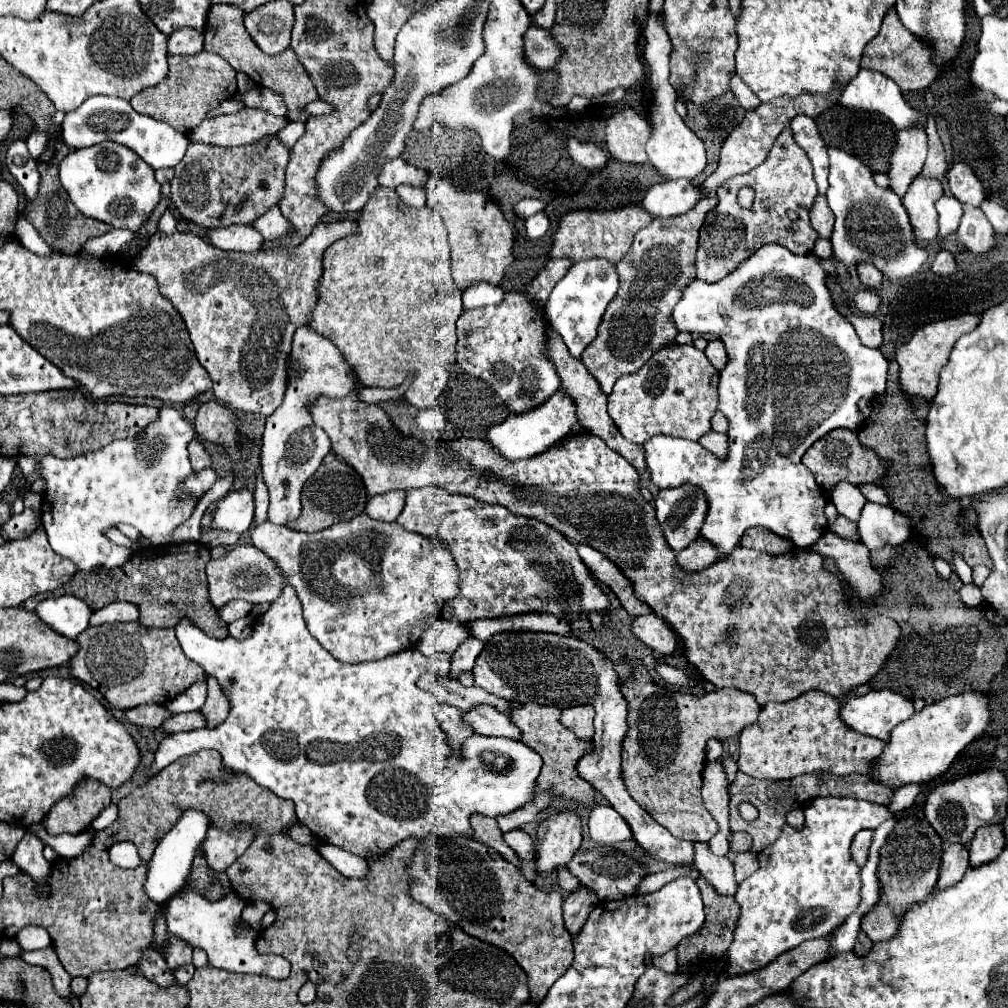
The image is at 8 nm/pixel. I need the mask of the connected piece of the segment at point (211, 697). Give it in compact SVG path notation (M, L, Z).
M207 679L207 701L199 709L199 713L205 717L206 728L214 728L227 719L229 713L229 701L225 695L221 695L221 687L217 687L215 679Z

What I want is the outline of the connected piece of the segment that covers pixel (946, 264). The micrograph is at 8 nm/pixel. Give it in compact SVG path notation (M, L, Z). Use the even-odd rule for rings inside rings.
M941 249L937 255L935 255L935 261L933 261L933 267L931 267L937 275L953 275L953 271L957 269L955 265L955 259L949 251Z

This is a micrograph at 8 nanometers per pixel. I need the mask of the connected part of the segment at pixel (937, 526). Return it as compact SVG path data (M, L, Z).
M895 361L889 363L885 393L877 395L871 401L871 407L873 407L871 417L857 431L857 439L865 449L871 449L881 461L891 463L887 475L883 479L879 479L875 485L879 485L887 491L889 505L893 509L897 509L909 517L911 535L923 541L923 545L931 557L945 559L951 567L953 567L955 553L963 555L963 559L969 567L975 567L975 565L991 567L987 547L985 547L985 541L981 539L981 533L961 535L961 531L953 531L953 527L949 527L949 519L953 519L953 515L957 515L957 511L961 511L961 507L959 507L959 501L953 501L941 493L941 489L937 487L937 483L931 475L931 463L925 455L925 429L923 429L925 423L915 419L909 397L901 395L901 387L897 383L897 363Z

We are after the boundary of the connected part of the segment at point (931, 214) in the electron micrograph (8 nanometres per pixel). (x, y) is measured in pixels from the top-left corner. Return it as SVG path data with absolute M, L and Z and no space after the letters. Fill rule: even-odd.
M917 177L915 183L903 197L905 211L909 215L909 223L913 227L915 239L933 241L937 237L937 211L935 201L943 195L943 185L937 179Z

